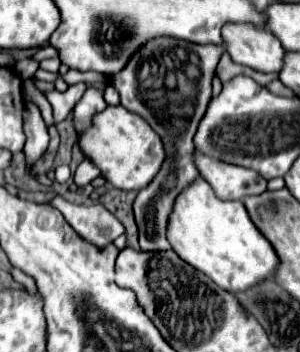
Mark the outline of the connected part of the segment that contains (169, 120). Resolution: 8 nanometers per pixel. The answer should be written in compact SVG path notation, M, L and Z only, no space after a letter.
M158 37L156 41L148 41L144 49L138 49L132 55L132 61L128 61L120 73L108 77L110 85L120 93L122 105L148 121L148 125L160 135L166 151L160 173L152 179L152 185L140 189L134 201L142 251L170 249L170 243L166 239L168 215L178 193L198 177L192 137L210 103L210 81L222 53L222 45L196 45L190 41L176 41L174 37Z

